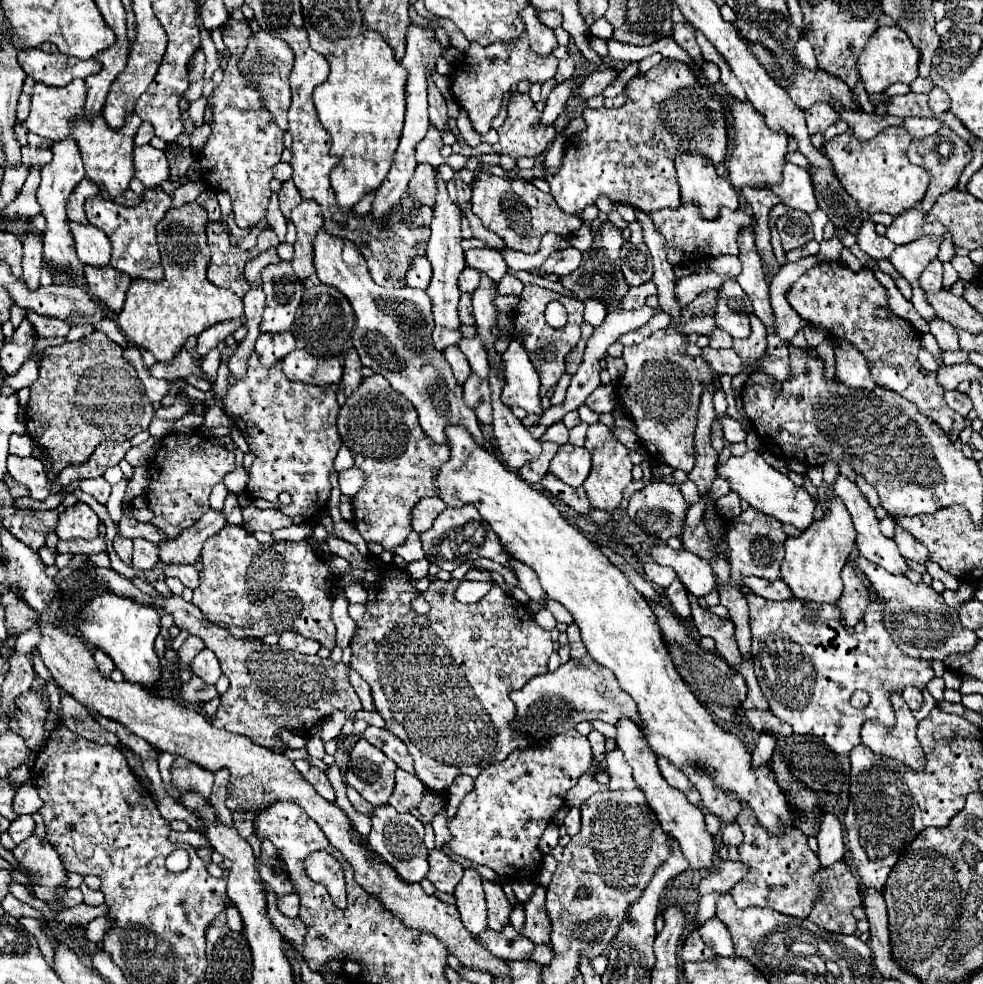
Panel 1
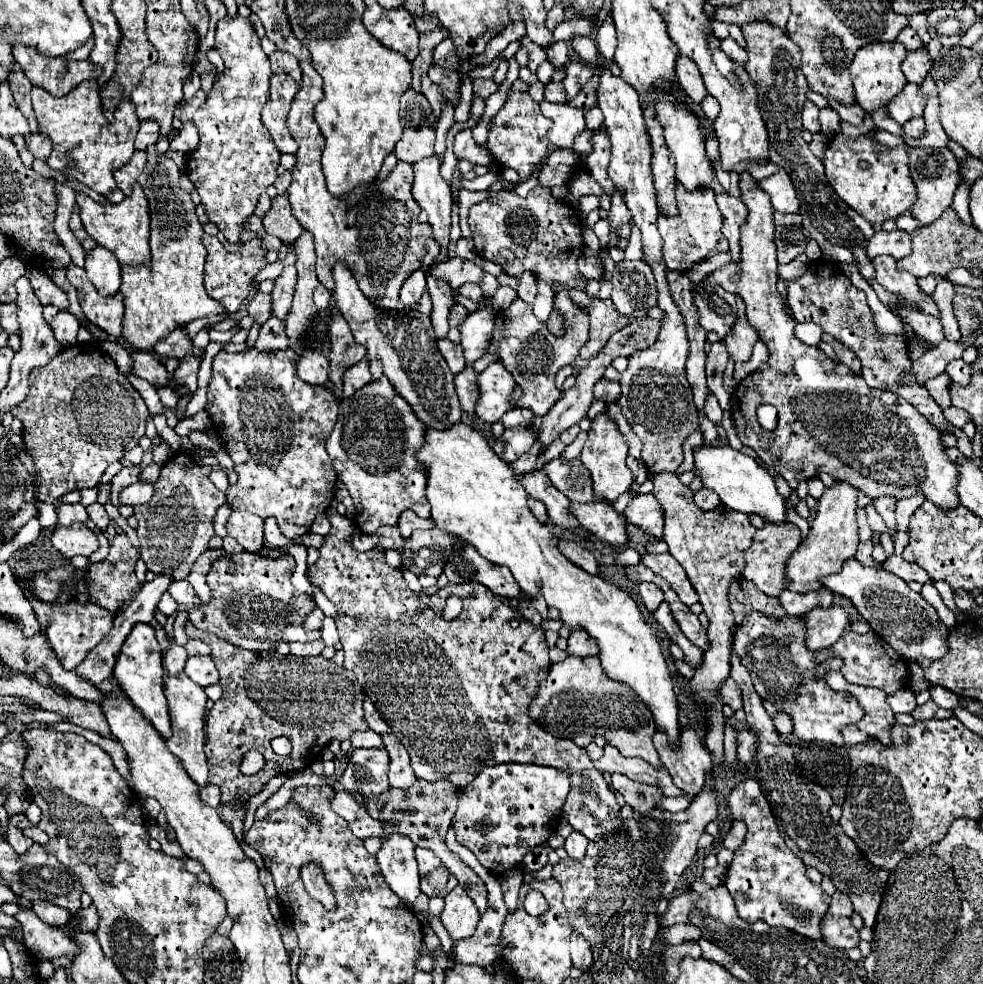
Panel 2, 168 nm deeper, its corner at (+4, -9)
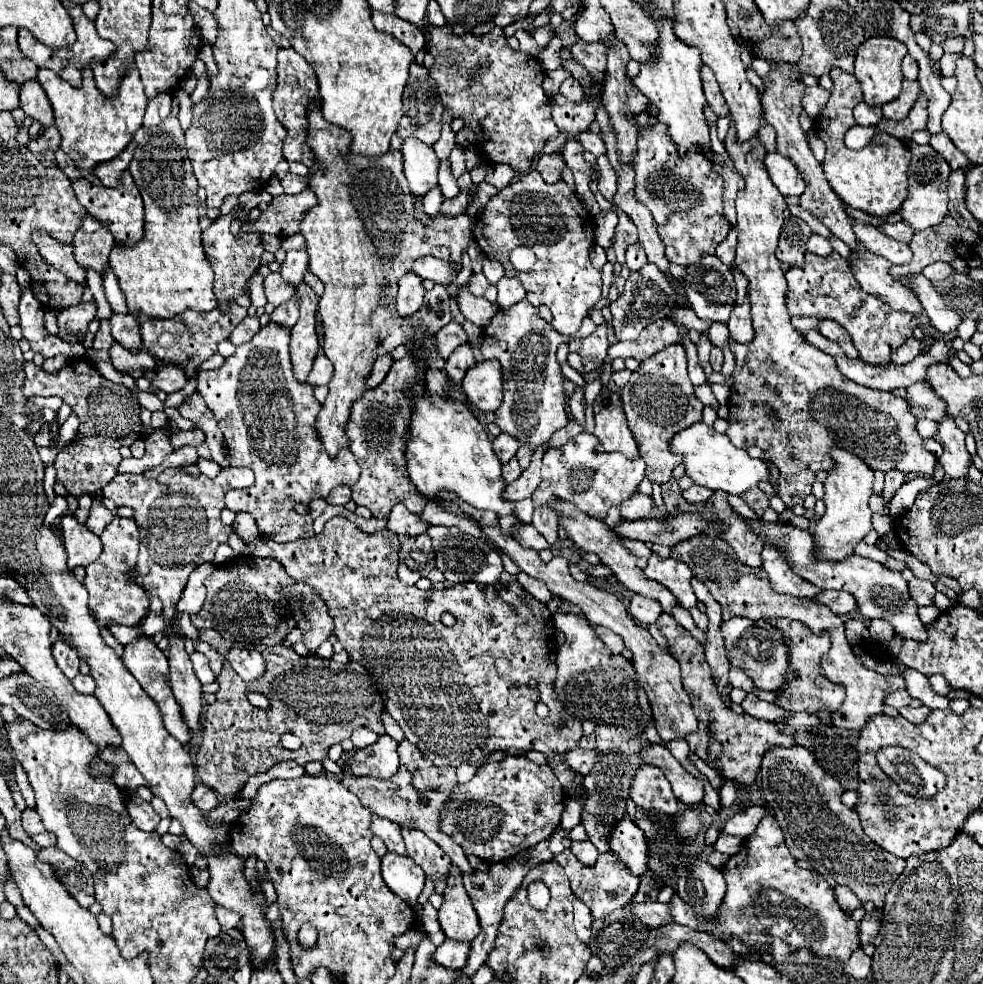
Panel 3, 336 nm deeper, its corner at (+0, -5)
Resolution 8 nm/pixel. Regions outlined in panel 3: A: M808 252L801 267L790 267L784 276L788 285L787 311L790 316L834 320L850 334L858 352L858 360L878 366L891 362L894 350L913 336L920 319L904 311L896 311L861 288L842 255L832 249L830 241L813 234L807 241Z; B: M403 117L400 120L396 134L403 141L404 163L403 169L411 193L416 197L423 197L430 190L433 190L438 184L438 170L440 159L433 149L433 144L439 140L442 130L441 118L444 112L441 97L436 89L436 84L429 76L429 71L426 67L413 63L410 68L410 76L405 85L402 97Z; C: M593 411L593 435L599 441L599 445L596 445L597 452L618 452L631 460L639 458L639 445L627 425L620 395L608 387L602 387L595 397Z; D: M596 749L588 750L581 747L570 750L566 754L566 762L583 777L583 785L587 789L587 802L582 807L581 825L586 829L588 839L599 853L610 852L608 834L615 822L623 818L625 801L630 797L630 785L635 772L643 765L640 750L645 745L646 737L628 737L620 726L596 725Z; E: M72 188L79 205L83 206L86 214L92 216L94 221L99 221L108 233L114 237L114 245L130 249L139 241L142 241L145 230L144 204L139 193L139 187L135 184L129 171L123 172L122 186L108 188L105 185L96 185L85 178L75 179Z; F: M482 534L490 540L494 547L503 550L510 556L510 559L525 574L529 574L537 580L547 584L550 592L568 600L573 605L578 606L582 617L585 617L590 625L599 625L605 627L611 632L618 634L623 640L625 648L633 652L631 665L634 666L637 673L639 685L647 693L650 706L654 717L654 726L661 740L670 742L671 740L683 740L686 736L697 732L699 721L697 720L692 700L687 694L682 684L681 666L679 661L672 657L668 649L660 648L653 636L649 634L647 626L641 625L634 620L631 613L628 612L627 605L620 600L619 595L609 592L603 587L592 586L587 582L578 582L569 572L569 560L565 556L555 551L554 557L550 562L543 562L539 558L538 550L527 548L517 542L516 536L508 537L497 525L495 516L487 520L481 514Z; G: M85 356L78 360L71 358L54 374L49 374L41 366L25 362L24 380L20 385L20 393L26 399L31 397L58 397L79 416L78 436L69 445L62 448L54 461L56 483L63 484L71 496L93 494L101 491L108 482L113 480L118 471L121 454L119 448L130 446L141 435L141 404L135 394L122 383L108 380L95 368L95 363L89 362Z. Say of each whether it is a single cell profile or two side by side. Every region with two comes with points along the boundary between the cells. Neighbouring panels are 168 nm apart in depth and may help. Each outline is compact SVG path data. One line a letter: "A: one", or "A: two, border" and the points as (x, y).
A: two, border (833, 250), (824, 256), (808, 251)
B: two, border (402, 140), (406, 137), (415, 137), (432, 147)
C: one
D: two, border (596, 748), (599, 753), (599, 760), (583, 777)
E: one
F: one
G: one

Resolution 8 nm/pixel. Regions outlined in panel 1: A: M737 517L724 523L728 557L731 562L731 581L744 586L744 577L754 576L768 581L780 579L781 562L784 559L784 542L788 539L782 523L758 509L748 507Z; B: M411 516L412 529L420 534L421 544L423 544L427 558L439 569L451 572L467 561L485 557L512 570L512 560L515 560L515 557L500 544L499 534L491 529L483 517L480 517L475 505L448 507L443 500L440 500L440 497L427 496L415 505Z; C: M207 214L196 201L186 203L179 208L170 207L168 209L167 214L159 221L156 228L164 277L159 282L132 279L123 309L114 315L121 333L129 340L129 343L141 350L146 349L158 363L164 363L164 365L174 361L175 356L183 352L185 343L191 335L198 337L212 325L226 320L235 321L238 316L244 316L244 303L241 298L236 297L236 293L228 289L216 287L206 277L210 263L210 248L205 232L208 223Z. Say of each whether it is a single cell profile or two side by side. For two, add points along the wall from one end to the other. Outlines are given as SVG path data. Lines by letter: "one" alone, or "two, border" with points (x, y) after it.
A: one
B: two, border (447, 505), (434, 519), (430, 527), (420, 534)
C: one

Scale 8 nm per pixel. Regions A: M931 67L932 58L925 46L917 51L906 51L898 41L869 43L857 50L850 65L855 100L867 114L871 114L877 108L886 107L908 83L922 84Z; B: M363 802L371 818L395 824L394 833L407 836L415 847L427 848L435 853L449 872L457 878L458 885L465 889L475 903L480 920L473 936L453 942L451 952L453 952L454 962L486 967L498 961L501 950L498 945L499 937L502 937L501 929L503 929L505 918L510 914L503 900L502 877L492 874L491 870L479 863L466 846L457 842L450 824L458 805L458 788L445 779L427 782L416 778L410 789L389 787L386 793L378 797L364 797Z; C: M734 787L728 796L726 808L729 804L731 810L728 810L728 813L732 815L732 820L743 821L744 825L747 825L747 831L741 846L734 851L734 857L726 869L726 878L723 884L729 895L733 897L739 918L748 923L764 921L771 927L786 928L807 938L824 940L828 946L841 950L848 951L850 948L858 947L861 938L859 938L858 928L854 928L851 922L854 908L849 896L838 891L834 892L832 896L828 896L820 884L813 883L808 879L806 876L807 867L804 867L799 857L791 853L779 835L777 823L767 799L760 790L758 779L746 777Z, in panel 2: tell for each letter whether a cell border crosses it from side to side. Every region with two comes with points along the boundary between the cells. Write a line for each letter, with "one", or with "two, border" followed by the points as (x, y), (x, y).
A: two, border (906, 51), (900, 64), (900, 70), (908, 82)
B: two, border (450, 827), (445, 834), (444, 842), (482, 881), (486, 890), (487, 908), (482, 915)
C: two, border (832, 896), (821, 920), (820, 931), (824, 939)

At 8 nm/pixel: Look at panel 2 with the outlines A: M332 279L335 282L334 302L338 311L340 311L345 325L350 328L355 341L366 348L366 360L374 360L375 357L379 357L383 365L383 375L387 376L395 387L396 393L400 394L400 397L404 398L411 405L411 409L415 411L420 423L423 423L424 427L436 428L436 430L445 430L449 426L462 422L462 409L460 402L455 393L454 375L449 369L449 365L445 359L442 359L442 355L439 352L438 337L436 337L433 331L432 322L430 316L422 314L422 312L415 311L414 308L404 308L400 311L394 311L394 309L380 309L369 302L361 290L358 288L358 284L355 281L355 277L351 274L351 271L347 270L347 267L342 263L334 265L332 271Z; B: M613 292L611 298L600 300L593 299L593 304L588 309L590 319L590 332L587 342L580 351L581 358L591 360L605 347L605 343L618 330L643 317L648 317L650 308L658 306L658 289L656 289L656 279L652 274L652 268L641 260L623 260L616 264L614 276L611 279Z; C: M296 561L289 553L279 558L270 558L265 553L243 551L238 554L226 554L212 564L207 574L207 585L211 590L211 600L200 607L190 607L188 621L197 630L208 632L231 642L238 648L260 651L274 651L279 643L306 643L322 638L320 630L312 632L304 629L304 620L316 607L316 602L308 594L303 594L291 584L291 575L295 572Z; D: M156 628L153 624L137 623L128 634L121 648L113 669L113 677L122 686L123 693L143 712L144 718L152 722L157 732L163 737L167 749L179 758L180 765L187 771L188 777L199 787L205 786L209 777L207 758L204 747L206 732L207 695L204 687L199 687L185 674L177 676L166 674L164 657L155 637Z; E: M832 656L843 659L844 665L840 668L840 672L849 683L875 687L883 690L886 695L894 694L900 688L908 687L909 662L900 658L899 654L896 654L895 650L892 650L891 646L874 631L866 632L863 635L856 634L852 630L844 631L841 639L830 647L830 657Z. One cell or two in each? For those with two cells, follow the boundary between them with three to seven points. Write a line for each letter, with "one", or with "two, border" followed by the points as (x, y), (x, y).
A: one
B: two, border (610, 298), (614, 309), (631, 319)
C: one
D: two, border (166, 674), (163, 677), (163, 691), (167, 702), (171, 729), (171, 735), (166, 741)
E: one

